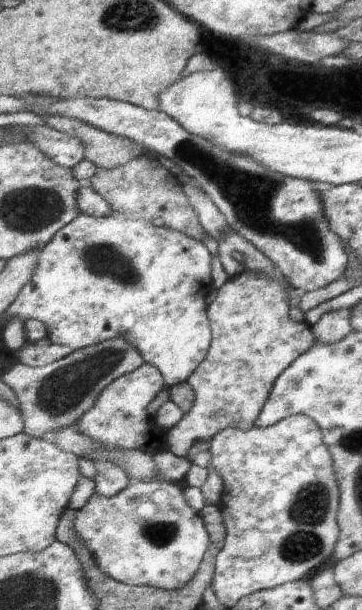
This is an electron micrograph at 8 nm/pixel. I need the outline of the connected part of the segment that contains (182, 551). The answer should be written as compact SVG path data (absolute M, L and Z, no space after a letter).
M131 480L125 489L117 492L113 497L105 496L94 492L94 494L87 500L87 503L74 513L73 525L76 535L79 536L85 544L87 550L92 553L97 567L115 581L129 584L132 586L153 586L164 590L179 590L185 588L193 579L194 573L198 570L199 562L203 559L206 549L209 547L210 537L205 529L200 511L190 508L183 497L183 490L173 482L157 481L154 482L140 482Z

